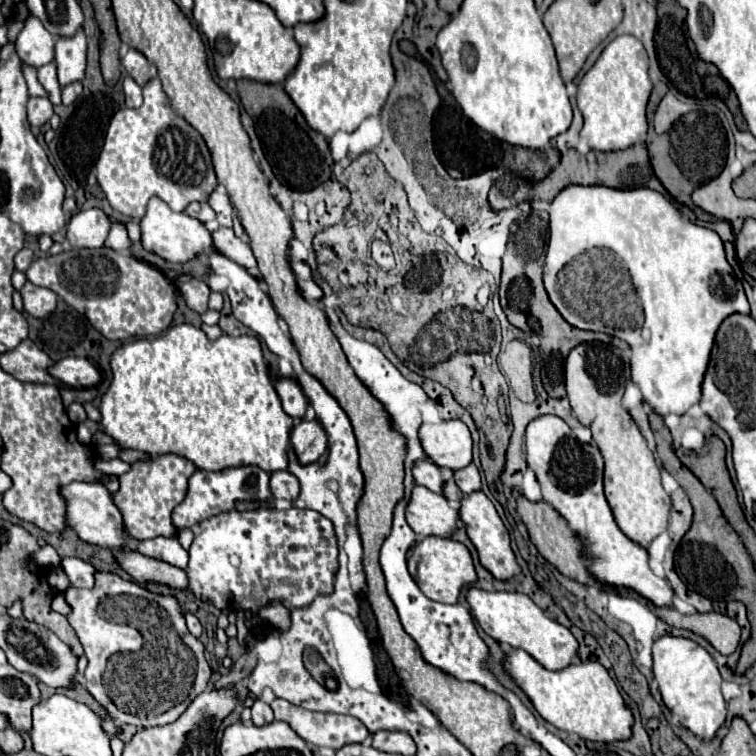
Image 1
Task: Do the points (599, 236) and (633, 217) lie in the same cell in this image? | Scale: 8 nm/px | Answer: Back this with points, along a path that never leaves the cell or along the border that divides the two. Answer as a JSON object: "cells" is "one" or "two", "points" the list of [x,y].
{"cells":"one","points":[[616,227]]}

